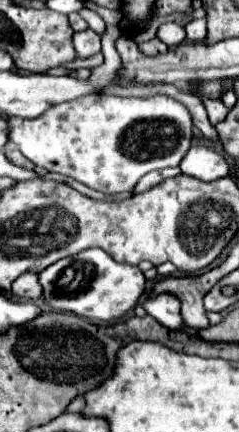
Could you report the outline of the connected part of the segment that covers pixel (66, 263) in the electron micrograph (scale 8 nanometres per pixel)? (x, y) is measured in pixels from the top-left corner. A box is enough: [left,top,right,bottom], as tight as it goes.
[39,247,145,323]

